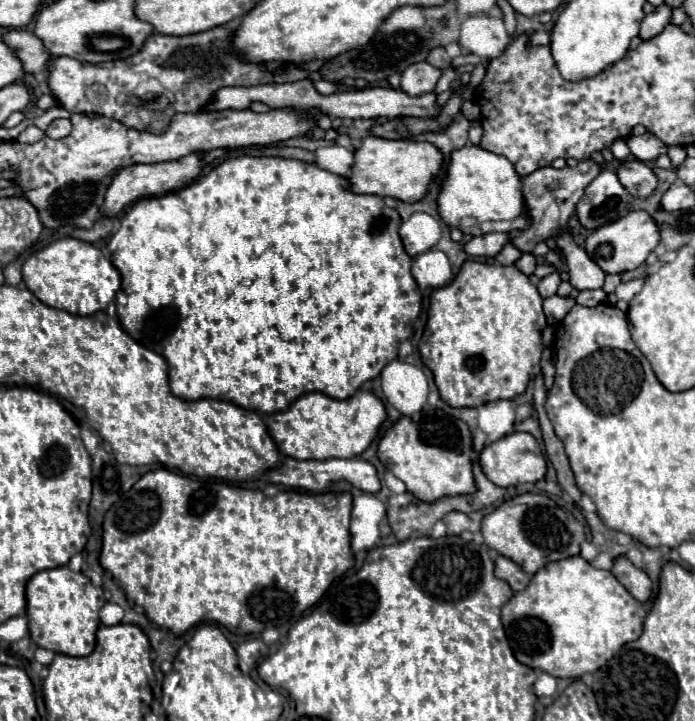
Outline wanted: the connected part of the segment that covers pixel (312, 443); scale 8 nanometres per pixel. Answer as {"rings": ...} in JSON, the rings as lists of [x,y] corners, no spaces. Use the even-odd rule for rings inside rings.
{"rings":[[[360,389],[354,397],[336,401],[324,393],[308,393],[296,399],[286,411],[266,417],[268,431],[278,449],[294,459],[352,459],[366,451],[386,421],[384,403],[372,393]]]}

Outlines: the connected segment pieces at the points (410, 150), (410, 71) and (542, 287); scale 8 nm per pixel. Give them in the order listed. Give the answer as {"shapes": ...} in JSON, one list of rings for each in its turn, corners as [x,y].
{"shapes":[[[[368,135],[362,147],[354,153],[354,161],[356,163],[352,167],[350,177],[354,193],[370,193],[378,197],[392,197],[406,203],[416,203],[426,197],[430,183],[442,171],[444,153],[428,141],[412,141],[412,139],[390,141]]],[[[426,61],[410,65],[404,73],[402,73],[402,81],[400,81],[400,89],[404,93],[408,93],[410,97],[418,97],[424,93],[434,91],[438,79],[440,79],[440,71],[432,69],[432,65],[428,65]]],[[[554,271],[554,273],[546,275],[546,277],[538,283],[538,291],[540,291],[542,297],[552,297],[552,295],[556,295],[558,285],[560,285],[560,277],[558,277],[558,273]]]]}

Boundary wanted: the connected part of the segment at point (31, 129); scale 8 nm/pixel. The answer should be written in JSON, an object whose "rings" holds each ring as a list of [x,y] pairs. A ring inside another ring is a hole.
{"rings":[[[28,125],[20,135],[18,135],[18,143],[36,143],[36,141],[40,141],[40,137],[44,137],[44,131],[40,131],[38,127],[34,127],[34,125]]]}

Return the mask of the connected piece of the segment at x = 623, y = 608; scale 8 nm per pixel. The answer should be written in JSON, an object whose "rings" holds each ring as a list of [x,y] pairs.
{"rings":[[[580,555],[548,563],[532,577],[524,593],[516,593],[502,607],[502,625],[514,657],[526,667],[562,679],[578,679],[584,673],[594,673],[604,667],[622,645],[640,637],[642,623],[644,617],[640,617],[640,603],[624,589],[624,585],[610,571],[592,567]]]}

